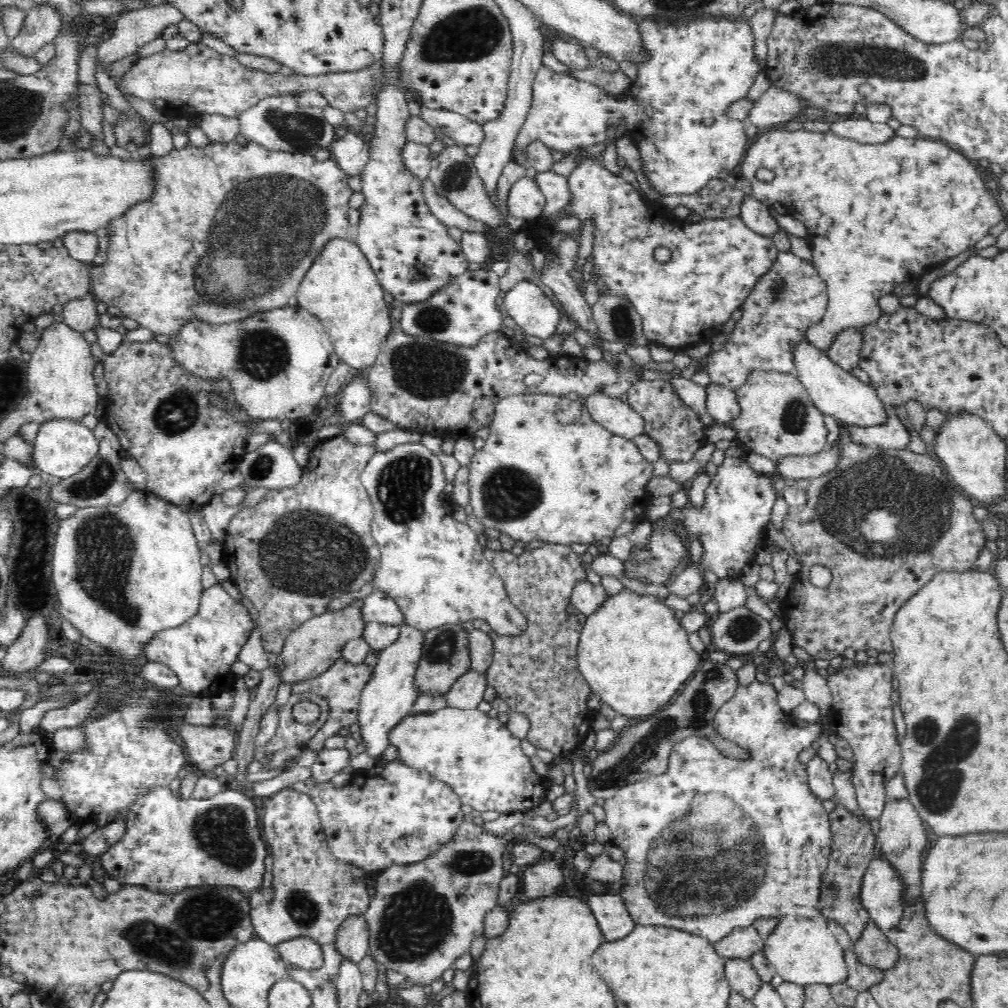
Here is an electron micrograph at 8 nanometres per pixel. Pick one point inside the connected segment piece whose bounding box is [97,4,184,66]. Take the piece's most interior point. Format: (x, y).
(133, 29)

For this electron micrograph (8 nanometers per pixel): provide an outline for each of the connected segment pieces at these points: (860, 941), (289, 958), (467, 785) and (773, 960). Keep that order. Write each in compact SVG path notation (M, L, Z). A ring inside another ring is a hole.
M868 918L864 923L864 928L853 944L855 956L863 964L880 968L882 971L892 968L898 960L898 949L872 918Z
M294 937L274 945L282 961L298 968L317 970L324 962L321 945L308 937Z
M444 707L435 711L406 713L385 734L387 743L398 754L398 759L411 767L429 772L434 778L449 784L460 797L462 805L470 805L480 812L497 811L500 814L512 811L531 811L543 800L543 788L548 780L536 773L530 760L524 756L521 739L506 730L496 718L479 709Z
M800 913L777 917L777 923L763 937L762 953L768 963L772 964L776 975L786 982L800 986L806 984L840 984L846 980L847 967L843 948L836 942L836 937L827 925L827 919L821 914L803 917Z

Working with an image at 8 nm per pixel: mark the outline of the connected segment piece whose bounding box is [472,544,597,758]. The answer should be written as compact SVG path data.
M544 544L544 546L538 546L538 548L524 548L523 545L520 546L515 551L493 551L490 549L485 550L485 557L489 560L489 563L495 568L495 571L498 573L499 579L502 581L505 595L507 599L510 600L510 603L526 618L527 620L527 629L516 636L499 635L493 628L488 625L486 620L477 619L472 622L474 628L480 629L490 635L490 638L493 642L493 656L491 657L490 664L485 672L487 676L487 684L492 686L496 690L497 698L502 698L506 702L506 706L511 708L512 711L516 711L526 715L526 718L529 722L529 729L524 735L523 740L530 741L530 744L533 744L536 749L548 750L552 756L556 757L569 757L573 754L574 750L581 745L589 734L591 727L590 724L596 712L588 708L588 700L590 700L590 685L585 681L585 678L582 676L582 673L578 670L577 660L575 659L575 648L579 639L579 634L581 631L582 622L568 612L568 606L571 604L569 600L571 586L576 579L586 579L586 569L584 569L584 563L582 563L581 556L575 554L571 550L571 546L565 545L554 545L554 544Z

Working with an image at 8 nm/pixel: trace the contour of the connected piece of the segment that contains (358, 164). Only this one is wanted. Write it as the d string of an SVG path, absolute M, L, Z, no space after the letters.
M349 130L342 138L330 143L331 159L338 170L346 176L356 176L361 171L367 159L366 138L363 134Z

